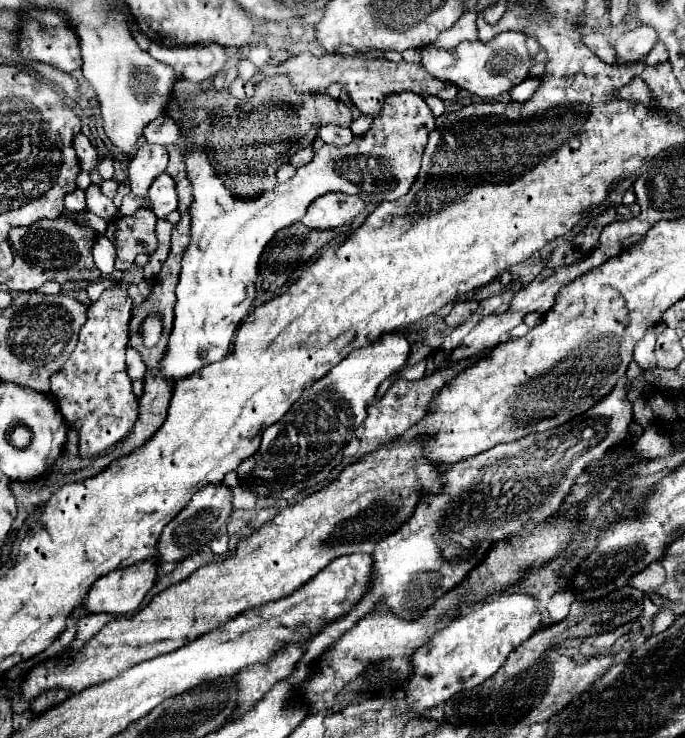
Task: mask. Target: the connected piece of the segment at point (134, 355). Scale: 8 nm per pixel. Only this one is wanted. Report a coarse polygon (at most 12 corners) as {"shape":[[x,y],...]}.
{"shape":[[127,350],[127,374],[131,380],[143,380],[145,364],[139,352]]}

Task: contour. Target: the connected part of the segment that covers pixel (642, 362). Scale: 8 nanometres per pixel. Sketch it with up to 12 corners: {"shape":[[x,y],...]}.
{"shape":[[648,330],[636,344],[633,359],[641,369],[657,366],[656,335]]}

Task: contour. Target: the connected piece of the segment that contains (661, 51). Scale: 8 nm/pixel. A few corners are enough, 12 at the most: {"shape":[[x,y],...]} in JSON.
{"shape":[[655,44],[645,62],[649,66],[667,60],[665,46]]}

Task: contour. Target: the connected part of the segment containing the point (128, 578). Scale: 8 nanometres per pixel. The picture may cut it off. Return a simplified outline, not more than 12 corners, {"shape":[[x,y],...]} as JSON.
{"shape":[[153,560],[97,578],[81,602],[87,612],[127,616],[157,574]]}

